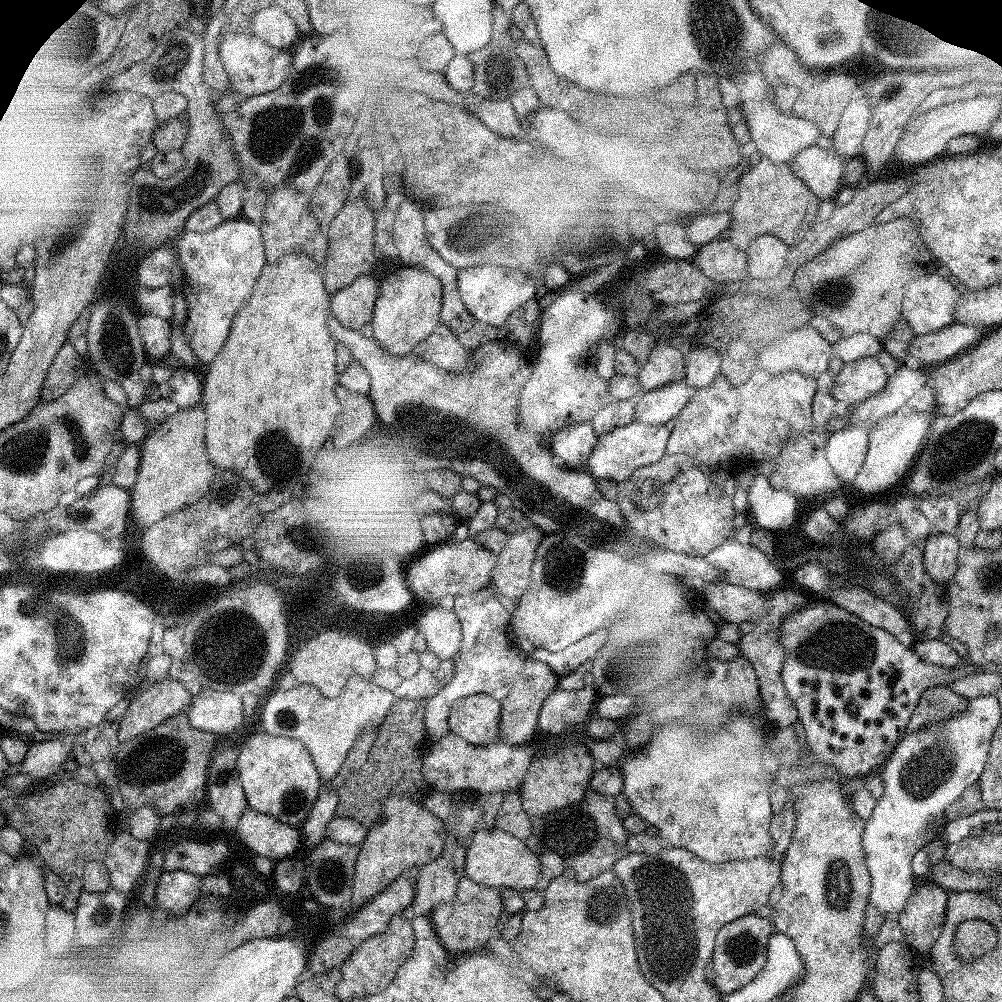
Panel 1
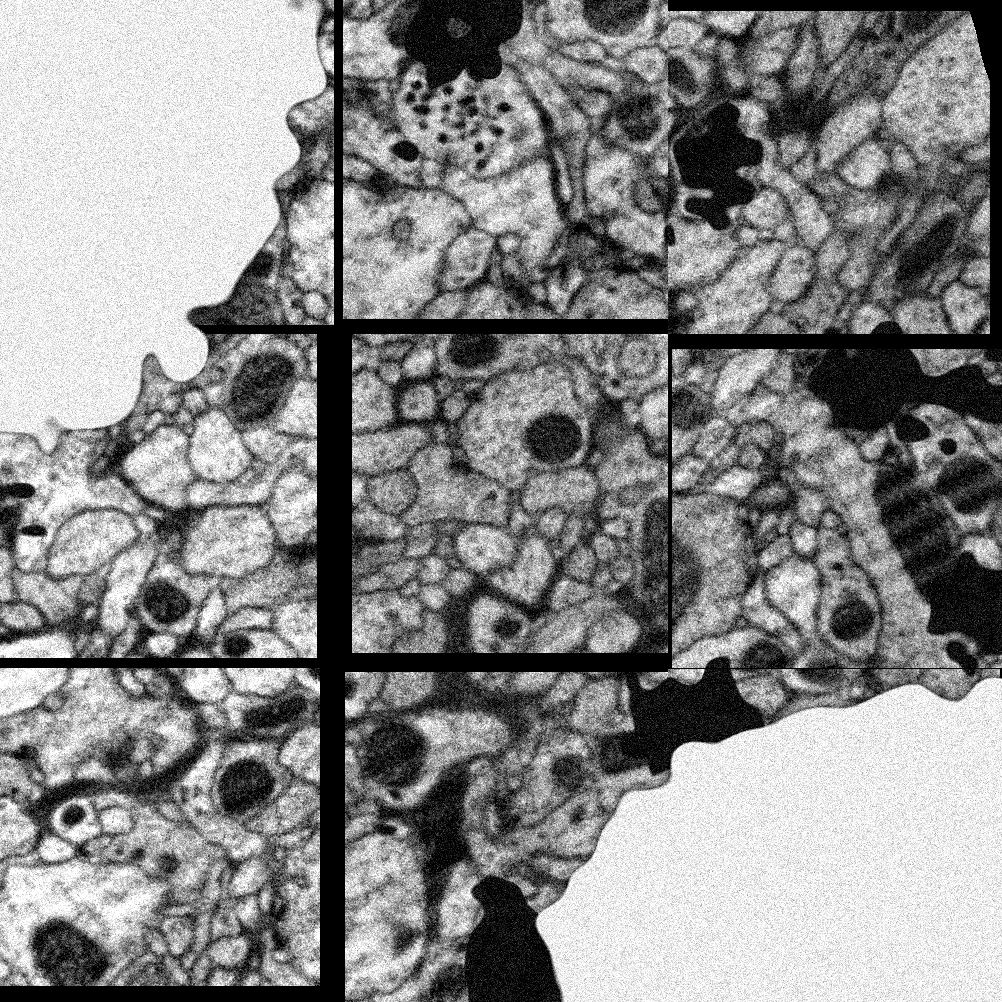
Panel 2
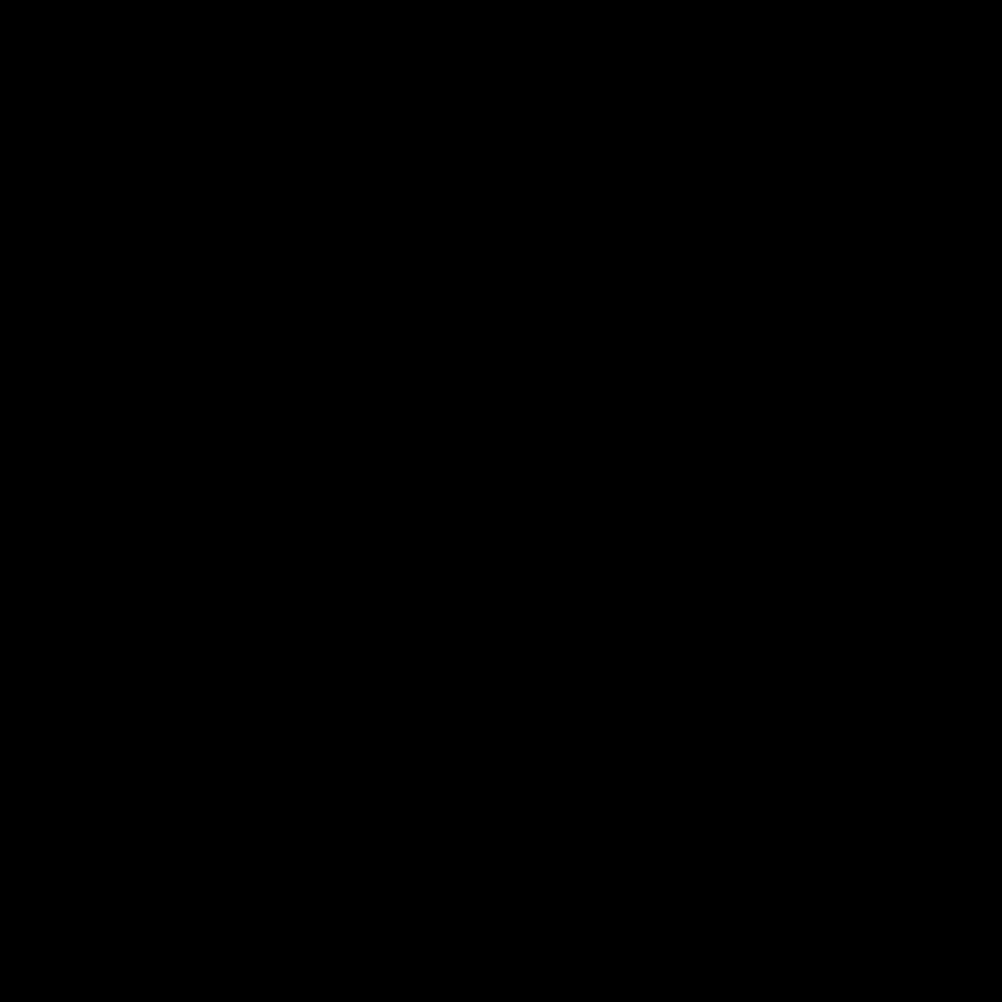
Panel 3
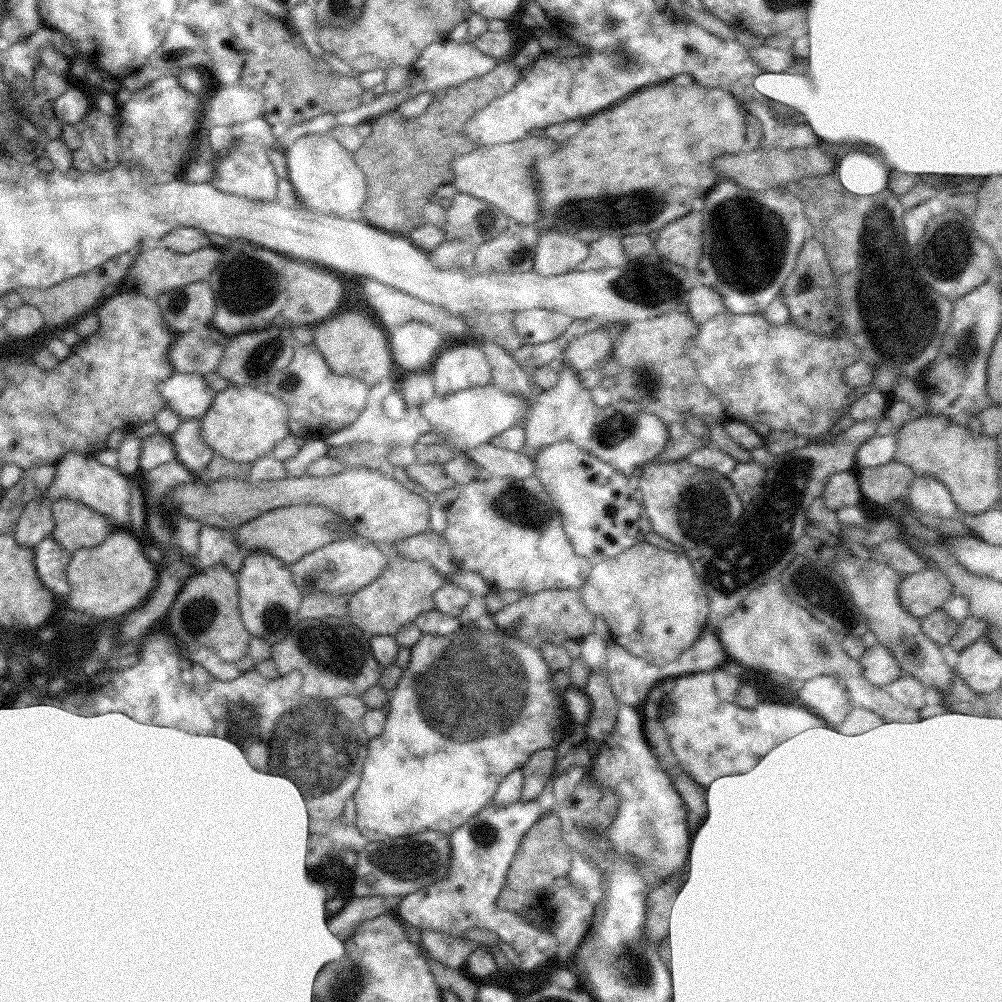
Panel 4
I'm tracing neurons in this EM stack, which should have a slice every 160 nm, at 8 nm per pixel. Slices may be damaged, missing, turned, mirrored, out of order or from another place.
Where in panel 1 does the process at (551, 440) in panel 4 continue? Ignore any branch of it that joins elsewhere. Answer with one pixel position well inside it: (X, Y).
(511, 573)

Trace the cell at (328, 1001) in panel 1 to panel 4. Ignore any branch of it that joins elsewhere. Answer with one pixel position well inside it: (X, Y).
(77, 527)

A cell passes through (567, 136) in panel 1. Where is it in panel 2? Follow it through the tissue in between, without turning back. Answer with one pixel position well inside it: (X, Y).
(982, 556)

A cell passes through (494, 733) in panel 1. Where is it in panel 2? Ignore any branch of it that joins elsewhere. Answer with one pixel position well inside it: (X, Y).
(392, 491)

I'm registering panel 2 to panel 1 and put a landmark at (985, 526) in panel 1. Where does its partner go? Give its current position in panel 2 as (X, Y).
(663, 20)

